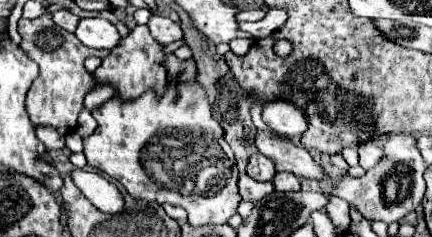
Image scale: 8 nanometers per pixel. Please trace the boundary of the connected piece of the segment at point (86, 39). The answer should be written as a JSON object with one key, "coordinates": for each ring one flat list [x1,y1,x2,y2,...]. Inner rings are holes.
{"coordinates":[[95,17,95,19,81,19,75,31,77,39,91,47,91,49,109,49,117,47,117,43,121,43,121,35,115,29,115,25,111,25,107,19]]}

